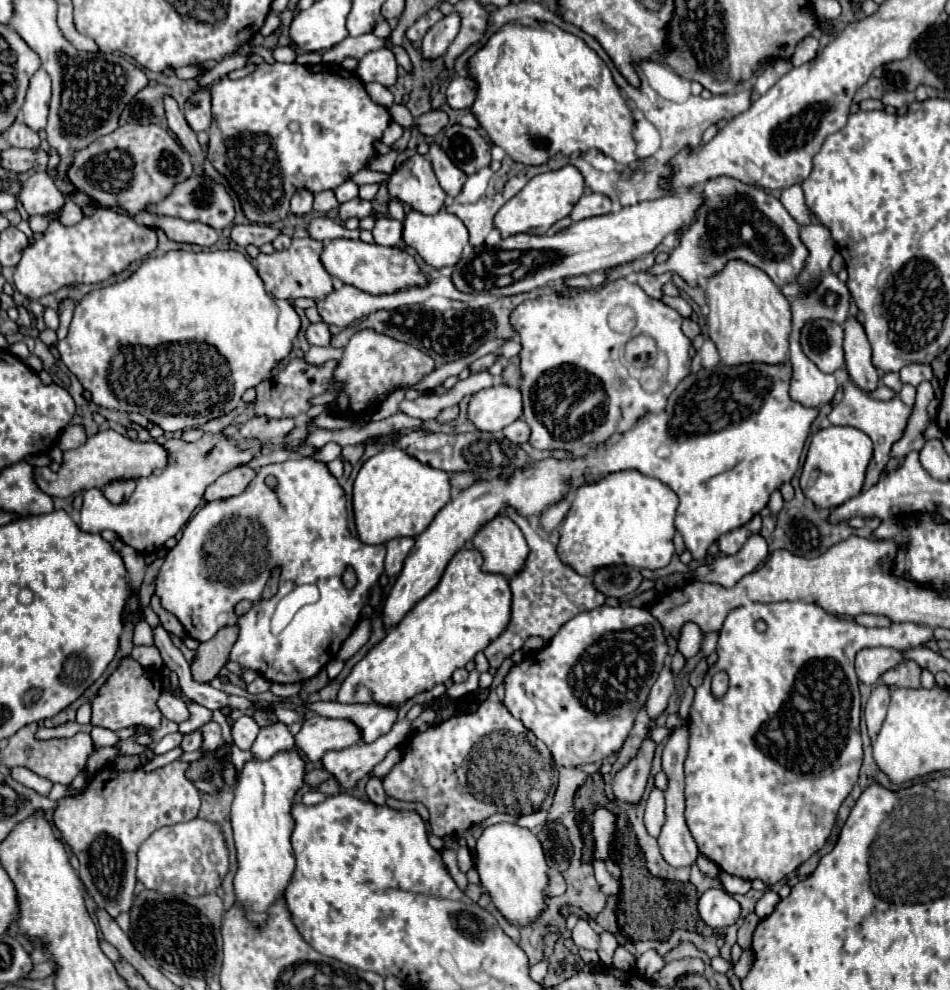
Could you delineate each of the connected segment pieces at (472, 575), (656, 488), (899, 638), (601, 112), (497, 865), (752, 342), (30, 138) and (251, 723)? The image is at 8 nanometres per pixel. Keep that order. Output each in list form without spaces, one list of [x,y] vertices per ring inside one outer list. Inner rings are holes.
[[[462,548],[446,566],[438,586],[354,666],[342,682],[336,700],[342,704],[374,702],[400,708],[418,692],[428,690],[434,684],[444,684],[454,670],[464,668],[474,660],[478,652],[504,632],[510,624],[510,612],[512,590],[508,578],[482,572],[480,552]]]
[[[622,470],[604,474],[592,482],[582,484],[574,492],[574,500],[566,522],[560,528],[560,544],[556,550],[560,558],[570,564],[576,572],[588,574],[592,568],[600,568],[600,564],[628,564],[632,568],[664,568],[674,554],[674,516],[676,516],[678,496],[664,486],[662,482],[648,478],[636,470]]]
[[[778,602],[778,604],[754,604],[754,606],[742,606],[736,608],[728,614],[724,620],[724,626],[720,630],[716,654],[718,662],[706,672],[702,686],[696,688],[694,702],[690,708],[690,718],[688,718],[688,730],[690,730],[690,748],[688,756],[684,762],[684,772],[686,772],[686,824],[700,848],[700,852],[712,860],[720,870],[740,876],[744,880],[756,880],[760,878],[766,886],[776,884],[782,880],[786,874],[794,872],[802,862],[806,862],[812,854],[816,854],[826,838],[830,836],[830,830],[836,822],[836,814],[844,798],[850,794],[854,782],[858,780],[860,768],[863,760],[863,744],[860,738],[860,708],[861,696],[858,692],[858,678],[854,674],[854,656],[862,648],[868,646],[890,646],[896,650],[906,650],[906,648],[924,648],[926,642],[934,640],[934,630],[922,624],[892,624],[890,628],[864,628],[858,626],[854,620],[844,620],[836,618],[832,614],[826,614],[822,608],[816,604],[806,604],[806,602]],[[756,620],[766,620],[768,630],[764,634],[756,632],[754,622]],[[726,670],[730,676],[730,686],[728,692],[716,700],[714,694],[710,692],[710,680],[716,672]]]
[[[506,24],[504,28],[500,28],[496,34],[492,34],[492,36],[488,38],[488,42],[486,42],[486,46],[484,46],[482,50],[478,50],[478,52],[470,58],[470,62],[468,62],[468,72],[470,72],[472,78],[478,80],[478,94],[476,94],[476,100],[474,100],[474,104],[472,104],[472,112],[474,112],[474,116],[478,118],[480,126],[484,128],[484,132],[488,134],[490,142],[496,144],[496,146],[500,146],[502,150],[506,150],[506,154],[508,154],[512,160],[522,162],[522,164],[528,164],[528,166],[538,166],[538,164],[548,162],[548,160],[554,158],[554,156],[570,156],[570,154],[574,154],[574,152],[586,154],[586,152],[590,152],[590,150],[598,150],[598,152],[602,152],[604,156],[612,158],[616,164],[620,164],[620,166],[624,166],[624,168],[632,168],[632,170],[634,170],[634,168],[640,166],[642,160],[636,156],[636,140],[634,140],[634,136],[632,136],[634,124],[636,124],[634,114],[632,114],[632,110],[630,110],[626,98],[620,94],[616,82],[612,80],[612,74],[610,74],[608,66],[600,60],[600,56],[598,56],[592,48],[588,48],[588,46],[584,44],[582,38],[578,38],[578,36],[570,34],[570,32],[564,32],[564,30],[560,30],[558,26],[554,26],[554,24],[542,24],[542,28],[528,28],[528,26],[520,26],[520,24]]]
[[[516,824],[488,826],[476,844],[476,870],[498,912],[514,926],[528,926],[546,910],[548,864],[540,840]]]
[[[734,260],[732,264],[726,264],[720,276],[708,280],[706,300],[710,308],[708,336],[716,344],[722,364],[740,366],[756,362],[774,366],[788,362],[792,310],[788,300],[780,294],[780,288],[772,284],[764,272]]]
[[[18,120],[16,124],[12,124],[12,128],[6,132],[8,140],[12,146],[16,148],[26,148],[26,150],[38,150],[40,148],[40,138],[36,132],[32,132],[30,128],[24,128],[24,124]]]
[[[240,716],[232,724],[232,740],[240,750],[250,750],[258,732],[260,732],[260,726],[252,716]]]

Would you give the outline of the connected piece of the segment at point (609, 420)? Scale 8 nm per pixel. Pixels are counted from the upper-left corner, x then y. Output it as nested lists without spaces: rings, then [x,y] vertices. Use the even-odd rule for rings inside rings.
[[[626,278],[606,282],[604,286],[592,290],[580,290],[574,298],[562,298],[560,294],[548,294],[534,300],[526,300],[510,312],[510,326],[520,338],[520,392],[522,392],[522,418],[530,426],[530,444],[538,450],[566,450],[566,452],[586,452],[594,446],[602,446],[614,434],[630,430],[646,414],[658,414],[664,410],[668,396],[676,386],[690,374],[688,350],[692,342],[682,334],[682,316],[664,304],[662,300],[650,298],[638,284]],[[618,306],[634,310],[634,324],[630,332],[616,332],[610,328],[610,312]],[[636,334],[648,334],[656,340],[658,348],[664,350],[668,358],[666,378],[658,390],[646,392],[642,384],[628,374],[620,364],[620,352],[624,344]]]

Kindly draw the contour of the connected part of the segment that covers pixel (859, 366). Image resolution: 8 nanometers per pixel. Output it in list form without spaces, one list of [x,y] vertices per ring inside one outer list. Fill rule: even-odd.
[[[848,318],[844,324],[844,352],[846,368],[852,382],[862,392],[874,392],[880,384],[880,376],[872,364],[872,352],[864,328],[854,318]]]

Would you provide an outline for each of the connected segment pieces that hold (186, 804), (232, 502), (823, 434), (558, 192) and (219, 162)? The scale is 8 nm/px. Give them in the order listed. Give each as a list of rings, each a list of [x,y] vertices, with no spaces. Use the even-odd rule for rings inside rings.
[[[172,762],[162,768],[156,768],[152,772],[144,772],[142,768],[130,770],[130,772],[116,772],[110,768],[104,768],[98,772],[88,786],[84,786],[76,794],[66,794],[58,800],[58,806],[54,808],[52,822],[60,830],[62,840],[70,846],[70,850],[80,860],[80,880],[84,882],[88,894],[96,902],[98,908],[104,908],[112,918],[116,918],[120,912],[130,910],[134,900],[134,884],[136,884],[136,852],[140,844],[158,828],[168,824],[178,824],[196,818],[200,808],[200,792],[198,788],[184,776],[188,764],[186,762]]]
[[[302,458],[302,460],[286,460],[282,464],[262,466],[256,472],[256,478],[248,484],[248,488],[242,494],[206,502],[184,526],[178,544],[168,552],[156,578],[156,594],[160,596],[162,606],[180,620],[186,634],[192,636],[194,640],[206,642],[220,628],[236,624],[240,628],[240,636],[232,648],[230,660],[242,664],[244,668],[258,670],[270,682],[302,682],[304,679],[316,676],[318,670],[326,666],[328,660],[332,660],[332,656],[340,650],[342,642],[358,622],[360,608],[368,602],[370,588],[376,584],[382,572],[384,572],[384,546],[362,544],[350,534],[346,522],[344,490],[340,488],[336,478],[328,472],[326,464],[316,462],[312,458]],[[270,474],[278,478],[276,488],[268,488],[264,484],[264,478]],[[348,566],[354,568],[358,578],[354,590],[346,590],[342,584],[342,574]],[[274,568],[280,568],[278,591],[270,599],[263,599],[262,590]],[[300,584],[316,584],[320,588],[320,600],[314,606],[304,606],[300,610],[300,618],[294,618],[282,634],[272,634],[270,620],[276,604],[290,593],[294,586]],[[244,598],[252,603],[252,608],[244,616],[236,616],[234,606]]]
[[[830,426],[818,430],[810,440],[808,456],[802,466],[800,488],[804,496],[814,502],[816,508],[832,510],[862,490],[870,458],[872,458],[872,440],[864,432],[852,426]]]
[[[564,166],[560,170],[538,174],[498,210],[498,214],[494,216],[494,226],[500,230],[502,238],[522,232],[542,236],[552,224],[556,224],[558,220],[566,218],[572,212],[582,192],[584,192],[584,178],[574,166]]]
[[[260,64],[258,70],[250,76],[246,76],[244,80],[222,80],[222,82],[214,82],[210,88],[210,96],[212,96],[212,114],[214,114],[214,124],[210,126],[210,144],[208,144],[208,160],[212,162],[212,166],[218,170],[218,174],[222,174],[228,184],[232,186],[232,190],[236,192],[236,196],[242,200],[242,212],[244,216],[252,222],[252,224],[274,224],[278,220],[284,220],[290,212],[290,200],[292,196],[300,190],[300,188],[308,188],[312,194],[324,192],[324,190],[332,190],[344,182],[348,182],[356,172],[360,172],[362,168],[366,168],[368,160],[376,158],[376,142],[382,140],[384,130],[388,128],[392,116],[390,112],[372,102],[372,98],[368,96],[368,92],[364,90],[364,84],[360,82],[360,78],[348,70],[344,70],[338,64],[316,64],[316,66],[300,66],[300,64]]]

